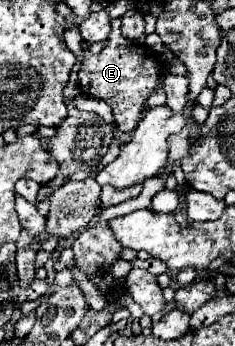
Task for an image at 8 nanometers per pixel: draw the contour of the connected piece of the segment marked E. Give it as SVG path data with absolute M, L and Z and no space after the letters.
M111 19L111 33L107 39L107 47L99 55L93 55L89 49L85 51L85 65L81 67L79 73L79 87L83 95L103 99L113 111L117 129L131 133L139 123L139 113L143 103L157 85L159 73L163 69L163 61L157 53L153 53L145 45L137 47L133 43L127 43L119 27L121 27L121 19Z

